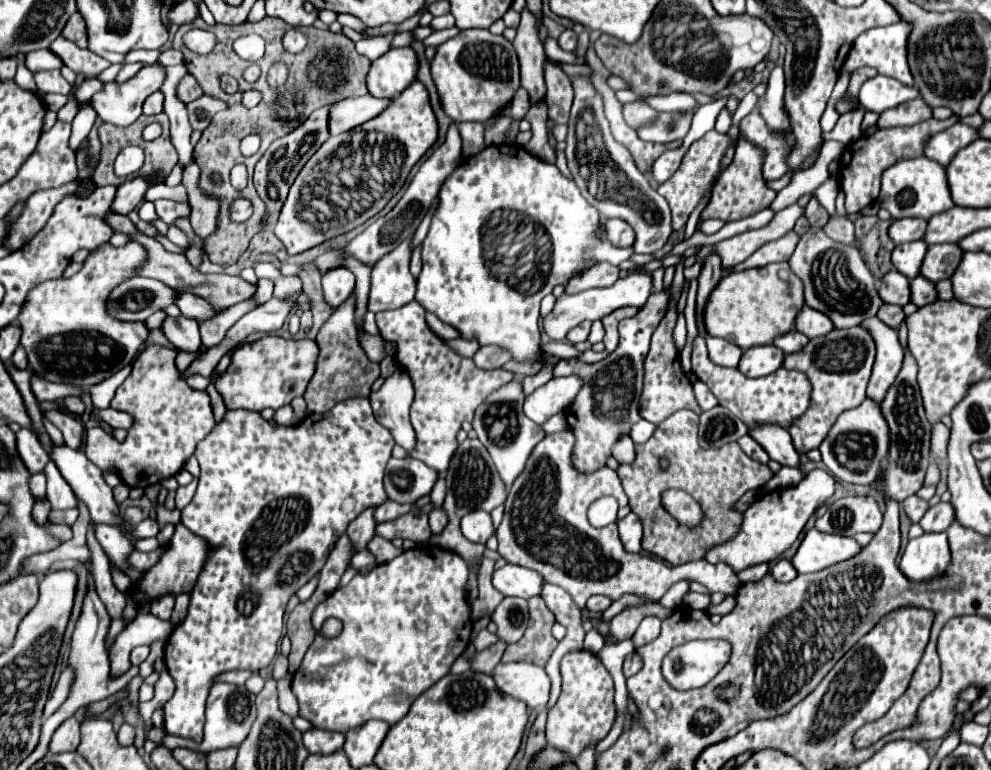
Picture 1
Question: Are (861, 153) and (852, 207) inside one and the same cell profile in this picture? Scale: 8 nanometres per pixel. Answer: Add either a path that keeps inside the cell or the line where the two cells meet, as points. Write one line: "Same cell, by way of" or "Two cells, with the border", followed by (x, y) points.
Same cell, by way of (855, 168), (854, 190)

